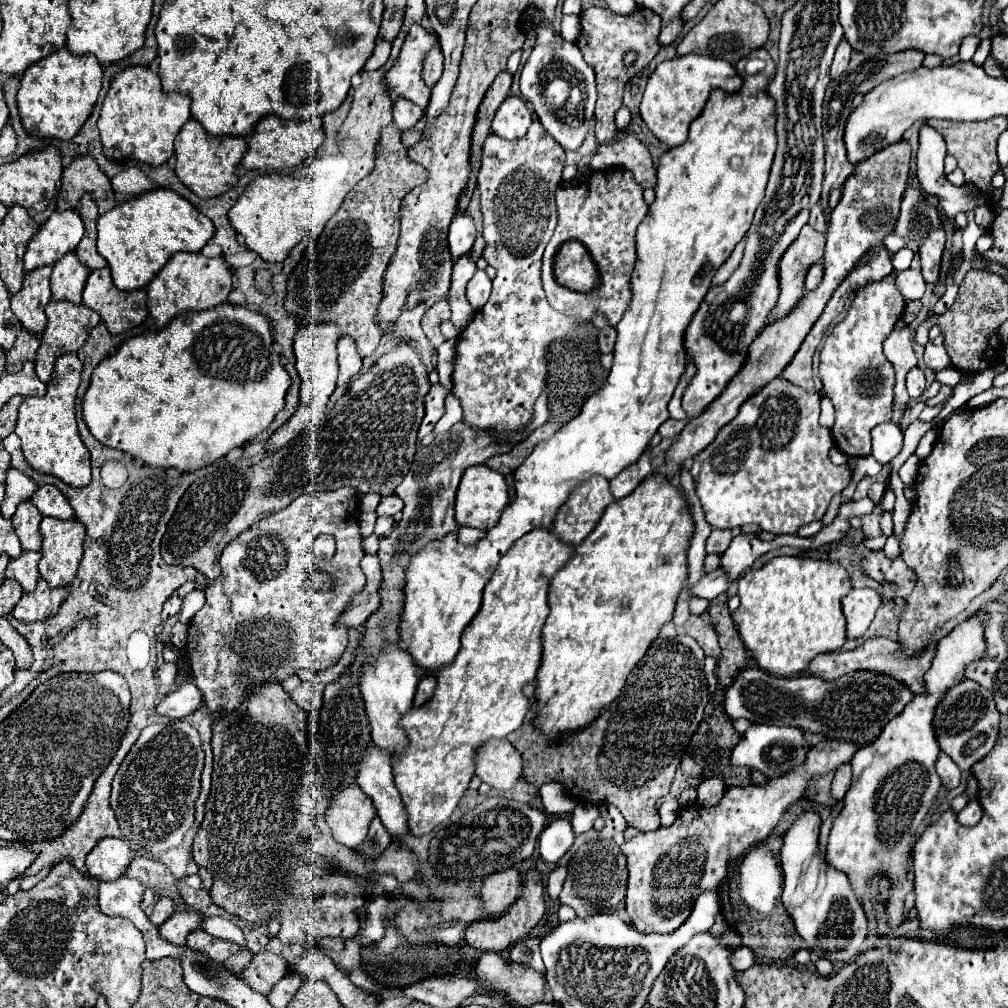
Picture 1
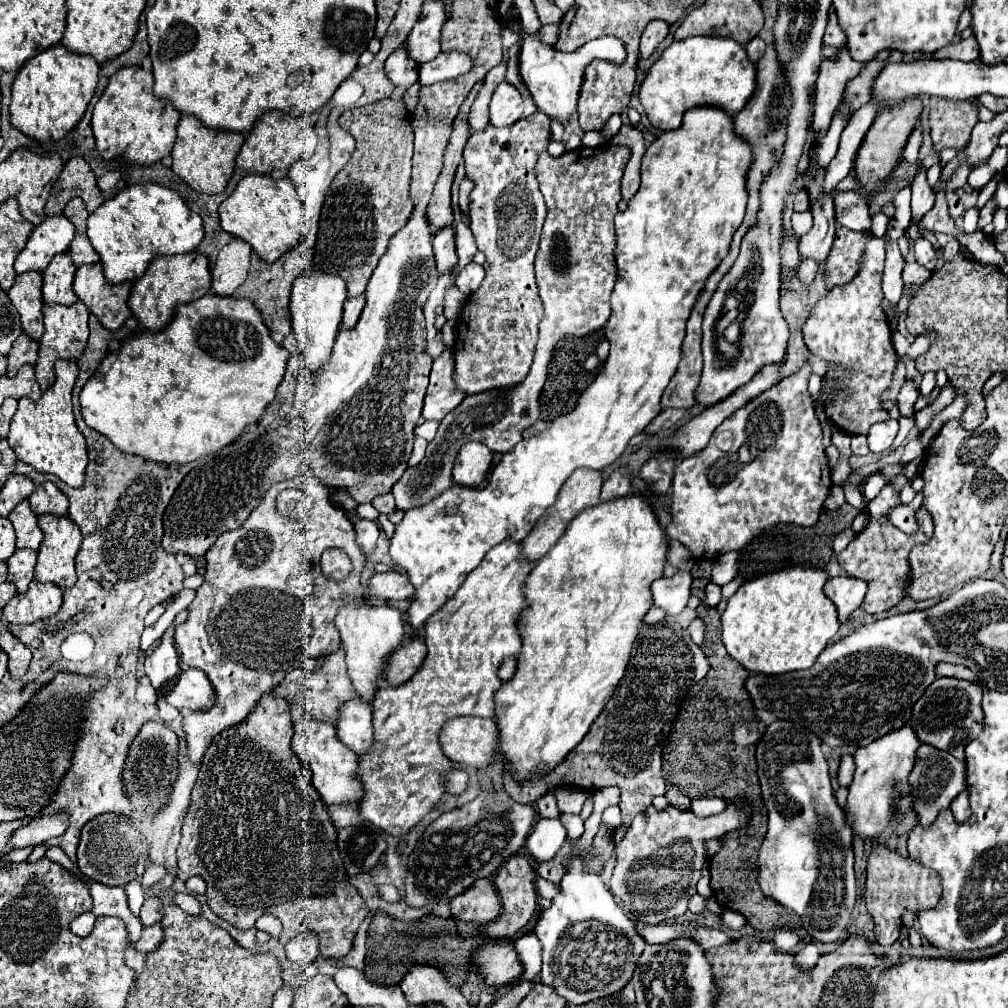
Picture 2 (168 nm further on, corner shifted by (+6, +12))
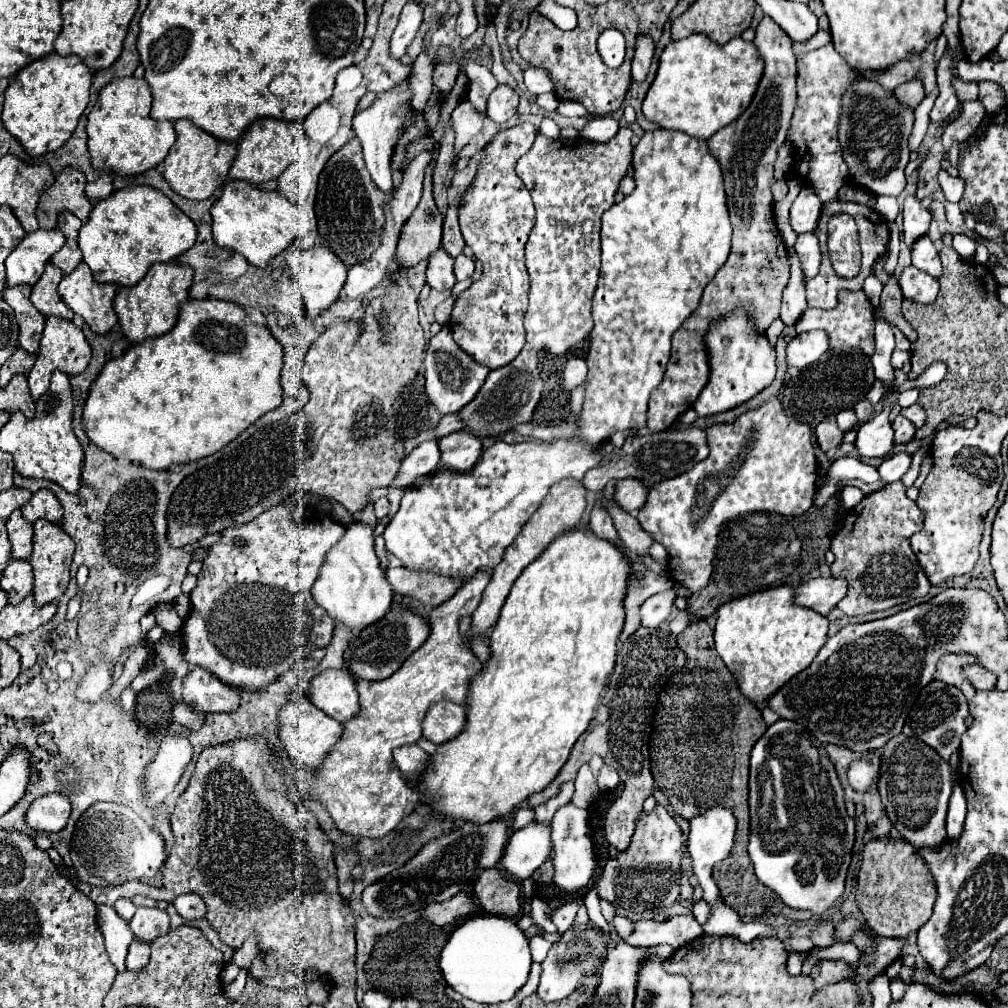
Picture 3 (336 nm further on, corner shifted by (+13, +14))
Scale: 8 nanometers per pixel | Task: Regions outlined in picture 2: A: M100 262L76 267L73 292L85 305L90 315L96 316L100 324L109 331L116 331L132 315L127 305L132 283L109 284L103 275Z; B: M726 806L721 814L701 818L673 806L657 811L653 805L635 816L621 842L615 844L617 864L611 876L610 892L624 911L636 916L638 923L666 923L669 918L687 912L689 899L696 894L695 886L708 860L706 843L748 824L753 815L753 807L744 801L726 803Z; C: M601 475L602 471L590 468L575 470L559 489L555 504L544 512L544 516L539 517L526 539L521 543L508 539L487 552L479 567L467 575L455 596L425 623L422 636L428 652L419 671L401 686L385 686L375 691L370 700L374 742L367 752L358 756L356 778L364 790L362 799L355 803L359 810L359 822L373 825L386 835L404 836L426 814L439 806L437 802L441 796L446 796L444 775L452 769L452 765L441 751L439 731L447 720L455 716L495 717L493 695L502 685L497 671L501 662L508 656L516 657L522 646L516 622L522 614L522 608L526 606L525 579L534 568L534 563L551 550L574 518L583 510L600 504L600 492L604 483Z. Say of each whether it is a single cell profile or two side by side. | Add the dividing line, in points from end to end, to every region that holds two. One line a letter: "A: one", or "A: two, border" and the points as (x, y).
A: one
B: one
C: two, border (520, 543), (521, 556), (533, 563)

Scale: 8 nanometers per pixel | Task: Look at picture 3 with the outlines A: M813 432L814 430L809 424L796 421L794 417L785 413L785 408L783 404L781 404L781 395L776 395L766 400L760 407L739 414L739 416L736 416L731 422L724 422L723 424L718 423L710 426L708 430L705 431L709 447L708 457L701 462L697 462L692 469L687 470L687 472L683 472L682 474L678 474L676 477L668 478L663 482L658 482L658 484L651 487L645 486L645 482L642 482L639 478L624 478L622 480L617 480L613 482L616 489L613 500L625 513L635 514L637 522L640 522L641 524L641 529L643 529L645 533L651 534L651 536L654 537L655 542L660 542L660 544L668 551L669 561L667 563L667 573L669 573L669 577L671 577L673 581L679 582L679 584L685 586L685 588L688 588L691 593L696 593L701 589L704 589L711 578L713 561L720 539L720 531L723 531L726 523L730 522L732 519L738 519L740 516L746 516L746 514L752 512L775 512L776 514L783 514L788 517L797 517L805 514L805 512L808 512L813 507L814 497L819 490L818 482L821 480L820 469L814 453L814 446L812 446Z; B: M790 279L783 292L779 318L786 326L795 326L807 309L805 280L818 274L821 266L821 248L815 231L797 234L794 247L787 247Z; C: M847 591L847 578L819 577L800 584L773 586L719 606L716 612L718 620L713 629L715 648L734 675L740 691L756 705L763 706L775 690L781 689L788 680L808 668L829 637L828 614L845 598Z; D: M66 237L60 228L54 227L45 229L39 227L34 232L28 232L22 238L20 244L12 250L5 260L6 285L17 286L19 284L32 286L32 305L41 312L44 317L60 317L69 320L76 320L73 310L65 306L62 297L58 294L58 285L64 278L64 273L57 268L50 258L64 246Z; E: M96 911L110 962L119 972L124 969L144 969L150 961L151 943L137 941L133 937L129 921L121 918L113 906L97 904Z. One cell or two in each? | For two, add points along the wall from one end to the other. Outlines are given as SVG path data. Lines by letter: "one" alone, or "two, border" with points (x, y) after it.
A: two, border (649, 487), (647, 498), (636, 514)
B: two, border (793, 247), (800, 263), (805, 279)
C: two, border (798, 584), (794, 600), (798, 604), (810, 607), (826, 617)
D: two, border (49, 260), (41, 273), (33, 286)
E: two, border (134, 938), (129, 944), (124, 960), (126, 968)

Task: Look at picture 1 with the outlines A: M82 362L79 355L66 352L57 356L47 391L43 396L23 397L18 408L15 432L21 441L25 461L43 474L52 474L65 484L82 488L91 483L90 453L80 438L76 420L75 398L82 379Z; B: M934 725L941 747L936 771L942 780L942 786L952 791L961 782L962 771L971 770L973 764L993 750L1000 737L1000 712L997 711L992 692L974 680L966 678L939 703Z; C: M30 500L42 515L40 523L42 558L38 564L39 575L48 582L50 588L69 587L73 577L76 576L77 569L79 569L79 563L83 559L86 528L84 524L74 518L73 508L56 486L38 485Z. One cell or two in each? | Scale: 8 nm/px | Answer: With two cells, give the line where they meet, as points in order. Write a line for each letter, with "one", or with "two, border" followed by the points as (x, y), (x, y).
A: one
B: two, border (941, 751), (944, 751), (962, 770)
C: two, border (42, 516), (48, 515), (60, 519), (73, 517)

